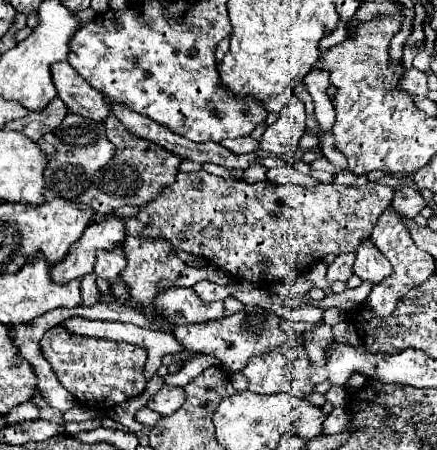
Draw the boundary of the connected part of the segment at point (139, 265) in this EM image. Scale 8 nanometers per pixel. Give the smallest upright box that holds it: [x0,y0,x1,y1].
[121,237,233,309]

